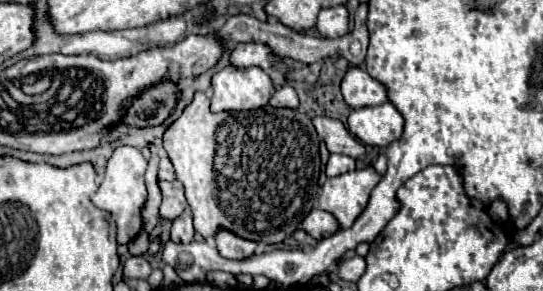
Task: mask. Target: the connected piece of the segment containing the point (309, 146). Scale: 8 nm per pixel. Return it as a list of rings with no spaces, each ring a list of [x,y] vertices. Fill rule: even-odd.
[[[197,91],[193,101],[183,109],[181,117],[165,129],[163,149],[175,167],[177,179],[185,187],[185,197],[193,211],[195,231],[205,239],[213,237],[219,227],[225,227],[243,239],[281,243],[285,237],[293,235],[303,217],[315,207],[321,167],[319,139],[311,119],[301,111],[273,109],[267,105],[265,109],[255,111],[211,113],[209,97]]]

